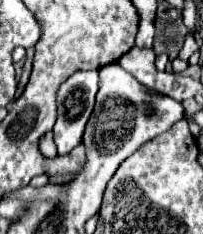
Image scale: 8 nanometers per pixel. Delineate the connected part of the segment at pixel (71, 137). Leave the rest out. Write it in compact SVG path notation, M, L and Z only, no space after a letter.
M97 70L75 72L57 94L59 116L55 122L55 144L59 156L69 154L83 142L85 124L93 112L99 76Z

